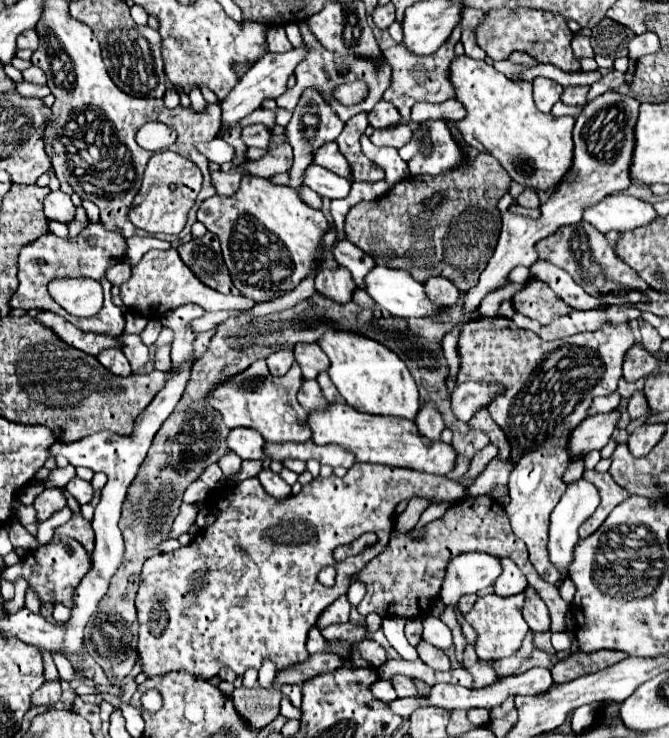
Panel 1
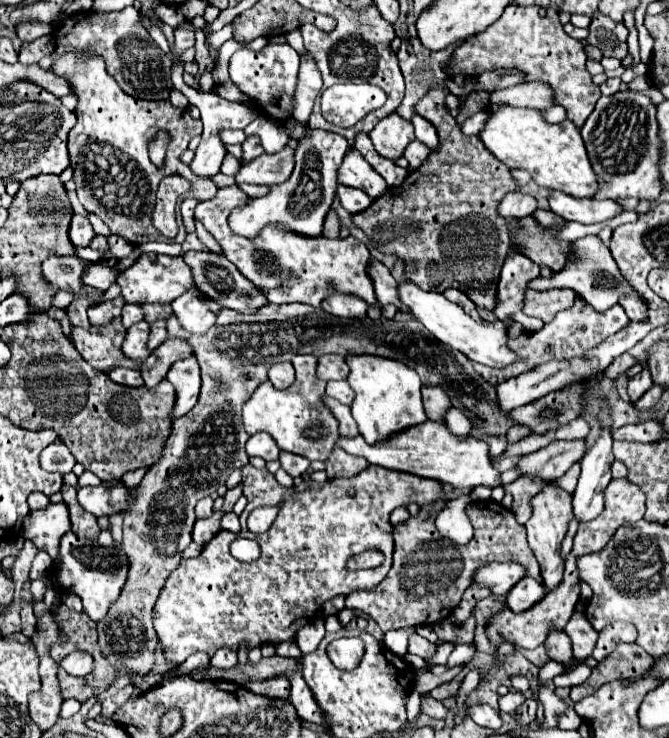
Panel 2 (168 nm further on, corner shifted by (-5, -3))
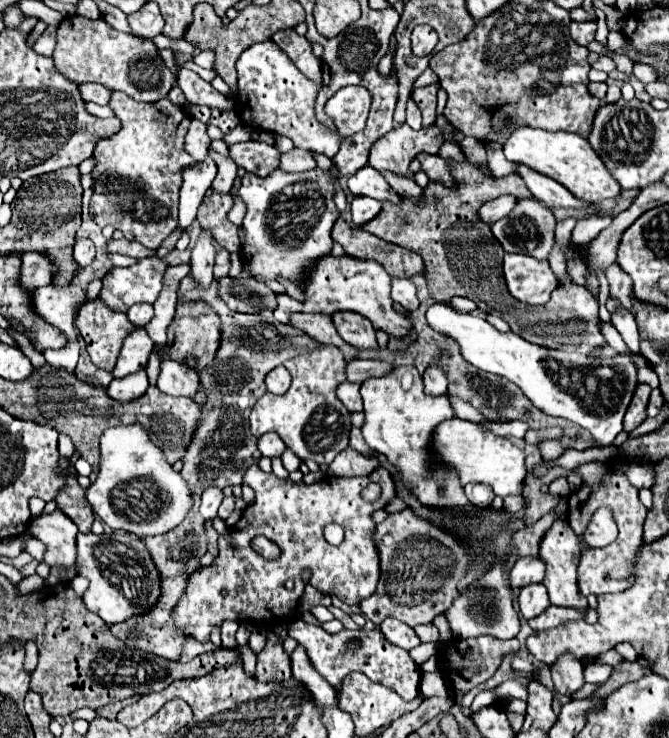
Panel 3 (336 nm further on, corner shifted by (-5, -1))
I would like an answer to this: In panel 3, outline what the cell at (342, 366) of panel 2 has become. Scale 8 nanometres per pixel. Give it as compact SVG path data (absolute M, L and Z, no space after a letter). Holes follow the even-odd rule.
M354 359L346 363L346 379L348 381L366 381L366 377L378 377L382 373L388 373L392 369L390 363L386 361L366 361L366 359Z

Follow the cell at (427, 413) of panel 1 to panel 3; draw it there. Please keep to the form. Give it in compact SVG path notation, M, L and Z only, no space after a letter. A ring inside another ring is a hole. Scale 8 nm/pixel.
M430 365L426 371L424 371L424 393L430 395L430 397L442 397L446 395L446 387L448 387L448 381L446 381L446 375L442 373L442 369L438 365Z

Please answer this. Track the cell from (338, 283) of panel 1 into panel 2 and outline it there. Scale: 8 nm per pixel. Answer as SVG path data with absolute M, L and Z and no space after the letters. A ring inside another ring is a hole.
M330 295L326 301L322 301L322 309L334 317L360 319L366 317L368 305L354 295Z

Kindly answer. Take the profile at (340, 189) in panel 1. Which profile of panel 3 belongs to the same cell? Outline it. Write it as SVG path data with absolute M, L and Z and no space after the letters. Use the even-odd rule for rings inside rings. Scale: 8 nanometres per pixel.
M356 195L350 203L350 209L352 209L352 221L360 227L360 225L364 225L364 221L370 221L378 215L378 211L382 209L382 203L374 201L372 197L358 197Z

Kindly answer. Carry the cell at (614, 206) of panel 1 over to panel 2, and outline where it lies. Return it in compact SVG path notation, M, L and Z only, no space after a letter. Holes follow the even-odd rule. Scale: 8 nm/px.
M550 191L548 195L550 211L564 217L566 221L580 221L580 223L602 223L622 211L618 203L612 199L598 201L598 199L576 199L562 191Z

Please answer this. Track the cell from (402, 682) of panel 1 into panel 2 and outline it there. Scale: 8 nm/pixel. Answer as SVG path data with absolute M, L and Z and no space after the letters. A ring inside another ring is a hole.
M424 695L424 697L422 697L422 713L426 713L426 715L432 717L432 719L444 721L446 715L448 715L448 709L446 709L440 701L432 699L430 695Z

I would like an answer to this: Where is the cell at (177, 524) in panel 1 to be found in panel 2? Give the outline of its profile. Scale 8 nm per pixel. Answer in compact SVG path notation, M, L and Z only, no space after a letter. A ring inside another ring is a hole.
M204 497L204 499L200 499L198 505L196 505L196 517L198 517L198 519L202 519L202 517L210 517L210 515L212 515L212 507L214 507L212 497Z

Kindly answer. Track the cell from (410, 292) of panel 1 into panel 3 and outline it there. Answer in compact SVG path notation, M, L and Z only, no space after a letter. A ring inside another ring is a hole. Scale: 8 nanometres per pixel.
M446 303L430 305L426 311L426 321L434 331L456 341L462 357L468 363L516 383L540 411L574 421L576 425L590 431L592 439L598 441L600 447L612 445L616 435L622 431L626 407L638 385L636 365L628 355L590 361L580 353L552 351L528 343L512 331L500 333L486 319L470 313L460 313Z

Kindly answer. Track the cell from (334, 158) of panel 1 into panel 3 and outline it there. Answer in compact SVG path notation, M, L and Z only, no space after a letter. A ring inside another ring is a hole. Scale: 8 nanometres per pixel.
M366 165L348 177L348 189L354 195L366 195L378 201L400 201L400 195L386 183L386 179L374 167Z

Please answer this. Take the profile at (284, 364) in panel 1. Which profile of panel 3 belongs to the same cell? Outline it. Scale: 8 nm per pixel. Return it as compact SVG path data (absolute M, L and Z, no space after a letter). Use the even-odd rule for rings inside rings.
M283 365L276 367L274 371L266 375L266 387L270 393L276 393L276 395L283 395L284 391L289 389L291 382L292 377Z

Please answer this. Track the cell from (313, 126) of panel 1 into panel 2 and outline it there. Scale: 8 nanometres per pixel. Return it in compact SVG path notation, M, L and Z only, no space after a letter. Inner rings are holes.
M310 129L310 139L302 139L298 147L328 147L328 165L320 153L304 151L296 155L296 167L288 181L280 185L268 185L268 193L262 197L250 197L248 203L242 207L236 207L230 217L230 229L236 235L244 235L248 239L254 239L260 235L260 231L266 225L278 225L286 227L286 231L294 231L296 235L306 237L318 237L322 235L322 225L326 219L326 213L332 207L332 201L336 199L336 187L338 187L338 167L342 165L342 155L348 151L346 139L342 135L330 133L330 131L318 131Z

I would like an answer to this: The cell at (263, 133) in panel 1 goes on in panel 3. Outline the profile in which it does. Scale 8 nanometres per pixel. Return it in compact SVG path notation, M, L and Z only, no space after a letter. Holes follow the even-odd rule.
M246 141L232 145L230 157L238 167L244 167L246 171L264 177L278 167L280 153L274 145L268 145L264 141Z

